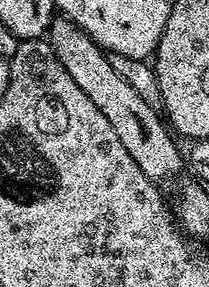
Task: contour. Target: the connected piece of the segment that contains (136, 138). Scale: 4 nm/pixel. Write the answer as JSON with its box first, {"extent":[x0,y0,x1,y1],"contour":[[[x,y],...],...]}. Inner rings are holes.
{"extent":[45,16,185,184],"contour":[[[62,16],[52,18],[45,38],[50,42],[57,60],[61,60],[61,68],[65,68],[65,72],[69,72],[69,76],[73,76],[74,82],[81,87],[81,92],[85,92],[85,96],[97,104],[97,109],[105,115],[105,120],[109,120],[113,132],[117,132],[117,140],[125,144],[125,152],[137,160],[137,168],[141,168],[145,176],[149,176],[156,184],[163,184],[166,178],[185,170],[184,155],[183,158],[179,155],[179,146],[174,142],[176,139],[168,123],[156,107],[141,100],[137,91],[125,79],[117,76],[108,51],[96,44],[76,22]]]}

